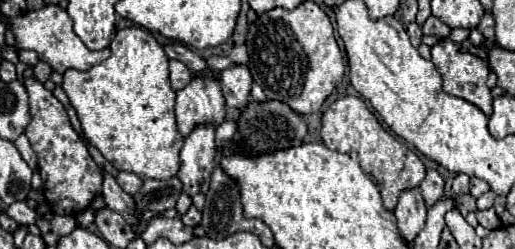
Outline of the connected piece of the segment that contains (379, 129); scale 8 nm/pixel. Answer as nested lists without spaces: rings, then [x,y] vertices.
[[[352,95],[338,97],[328,107],[328,111],[322,115],[320,135],[322,135],[324,145],[332,151],[340,151],[340,153],[356,151],[358,153],[362,171],[376,177],[374,181],[380,187],[384,207],[390,211],[396,207],[398,195],[404,189],[418,187],[426,175],[426,169],[424,169],[422,161],[418,159],[418,155],[406,143],[402,143],[392,133],[388,133],[360,97],[352,97]]]

